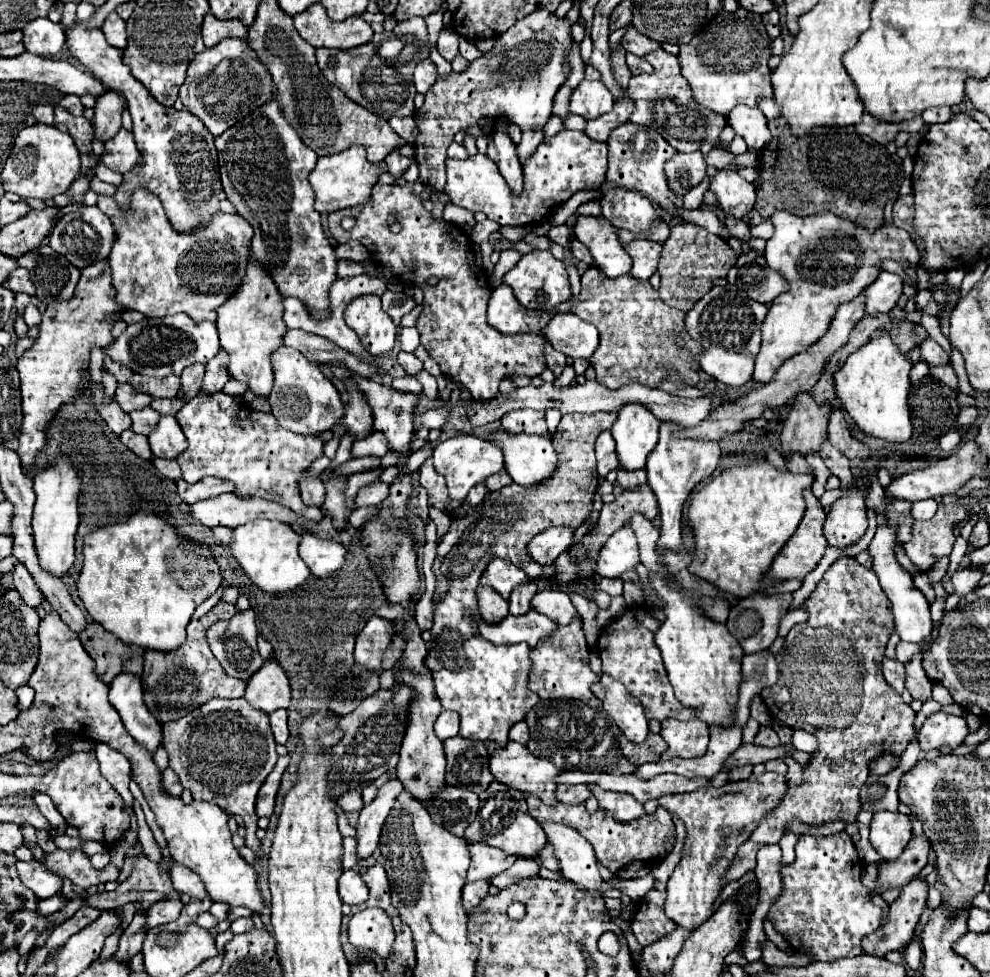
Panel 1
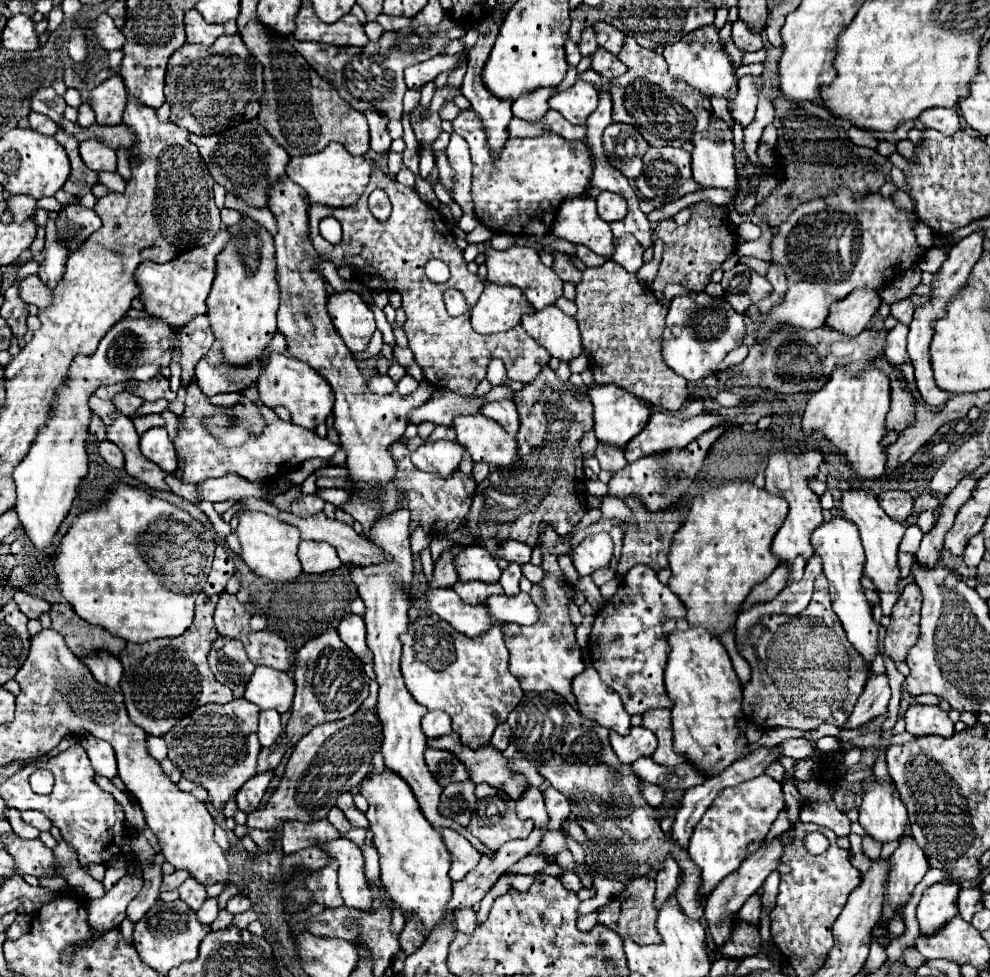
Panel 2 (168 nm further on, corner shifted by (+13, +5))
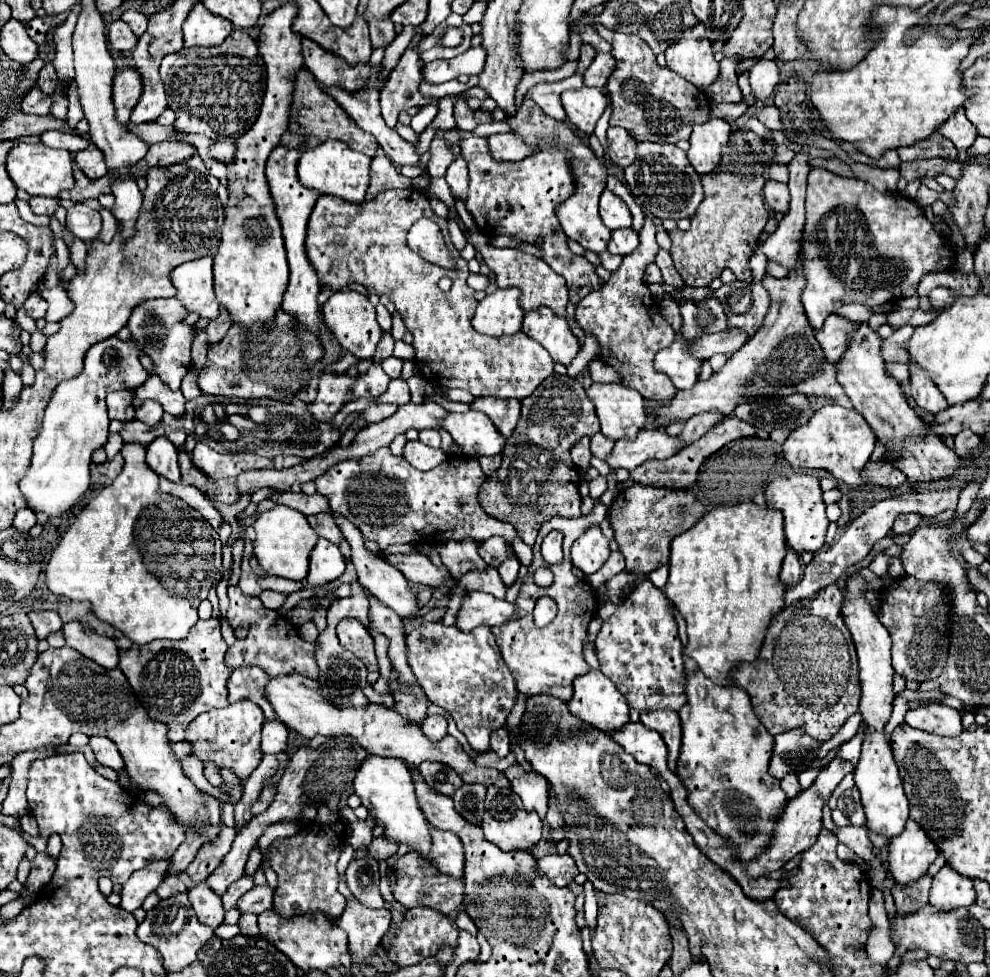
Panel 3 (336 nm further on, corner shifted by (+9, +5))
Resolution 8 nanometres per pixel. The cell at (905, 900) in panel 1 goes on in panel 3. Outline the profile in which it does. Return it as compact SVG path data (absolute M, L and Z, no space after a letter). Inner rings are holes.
M910 818L904 832L892 838L888 852L890 874L898 884L908 884L926 874L928 866L938 856L938 846L928 838L920 824Z

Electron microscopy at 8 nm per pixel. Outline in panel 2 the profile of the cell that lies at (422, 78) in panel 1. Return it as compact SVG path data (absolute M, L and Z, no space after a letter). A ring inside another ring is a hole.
M434 56L426 62L418 62L414 66L408 66L404 76L406 76L406 86L410 90L422 88L426 82L434 80L440 72L454 70L462 62L460 56Z

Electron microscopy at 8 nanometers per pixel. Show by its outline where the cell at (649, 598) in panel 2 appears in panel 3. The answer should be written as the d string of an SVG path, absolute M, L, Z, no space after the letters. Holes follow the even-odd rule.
M650 580L638 584L596 636L600 670L614 682L630 708L680 710L686 704L683 645L672 616L672 604Z

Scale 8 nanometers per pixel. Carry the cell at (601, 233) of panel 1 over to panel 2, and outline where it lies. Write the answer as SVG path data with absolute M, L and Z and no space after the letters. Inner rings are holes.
M590 196L566 198L554 220L552 234L568 242L584 244L604 258L612 258L614 254L614 236L610 224L600 220L596 202Z

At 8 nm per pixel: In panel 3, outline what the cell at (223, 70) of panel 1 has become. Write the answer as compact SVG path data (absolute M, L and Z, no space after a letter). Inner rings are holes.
M234 30L220 46L182 48L162 60L160 76L168 106L176 112L178 132L198 132L212 140L236 140L256 122L266 92L266 66L256 40L244 30ZM240 34L240 38L236 36Z

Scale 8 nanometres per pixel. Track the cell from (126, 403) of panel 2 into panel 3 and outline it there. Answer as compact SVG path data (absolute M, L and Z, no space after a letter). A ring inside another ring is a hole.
M146 400L138 410L136 410L136 418L140 420L140 422L144 422L144 424L148 424L148 426L154 426L154 424L158 424L160 420L162 420L162 408L160 408L160 404L156 404L156 402L152 402L152 400Z

